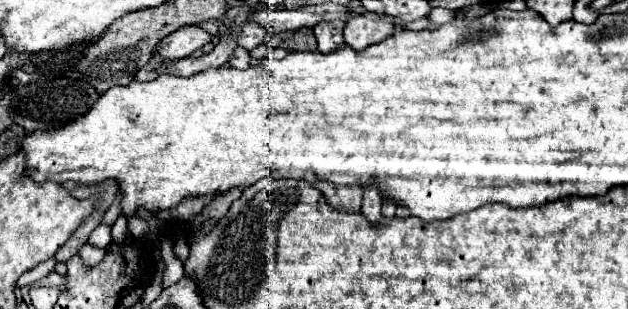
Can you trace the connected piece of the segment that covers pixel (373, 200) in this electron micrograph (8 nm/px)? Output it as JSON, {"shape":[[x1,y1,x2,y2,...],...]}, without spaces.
{"shape":[[370,187,370,191,364,191,364,201,362,201,362,213,366,213,366,219,372,223,378,223,382,219,380,215,380,199,376,197,378,191,374,191,374,187]]}

